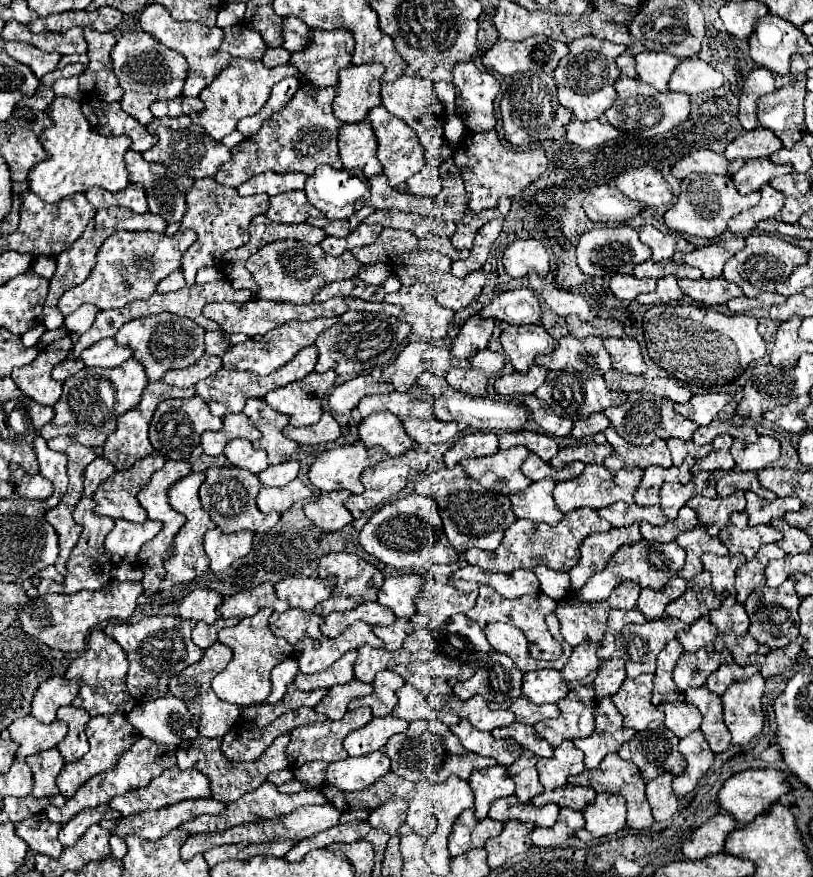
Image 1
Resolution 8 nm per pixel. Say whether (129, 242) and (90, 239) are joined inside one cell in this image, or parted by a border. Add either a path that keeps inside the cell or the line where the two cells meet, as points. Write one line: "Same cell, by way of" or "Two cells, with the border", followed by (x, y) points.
Two cells, with the border (69, 290), (87, 279), (89, 273), (91, 273), (96, 265), (97, 251), (100, 250), (101, 245), (111, 235), (122, 230), (132, 232), (165, 232)

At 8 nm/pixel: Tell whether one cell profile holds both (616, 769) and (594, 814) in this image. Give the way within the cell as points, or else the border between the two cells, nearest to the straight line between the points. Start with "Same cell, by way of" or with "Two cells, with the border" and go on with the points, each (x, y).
Two cells, with the border (598, 794), (609, 792), (614, 793), (615, 795), (621, 795), (622, 798), (625, 798), (626, 806), (628, 809), (626, 829)

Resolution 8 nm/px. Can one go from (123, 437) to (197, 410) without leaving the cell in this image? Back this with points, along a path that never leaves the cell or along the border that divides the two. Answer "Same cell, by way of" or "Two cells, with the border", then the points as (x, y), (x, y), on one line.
Two cells, with the border (154, 451), (149, 441), (148, 432), (151, 419), (159, 403), (167, 399), (190, 399), (196, 394)

